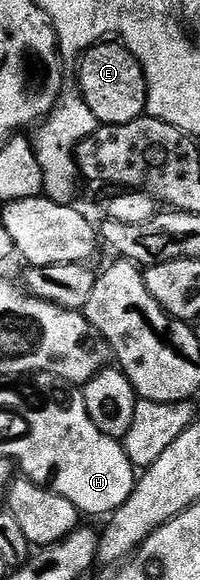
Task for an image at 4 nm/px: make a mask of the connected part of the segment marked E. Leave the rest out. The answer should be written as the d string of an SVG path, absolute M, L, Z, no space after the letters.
M99 41L81 56L78 67L80 98L92 109L102 125L124 125L147 114L146 74L133 55L121 42Z

